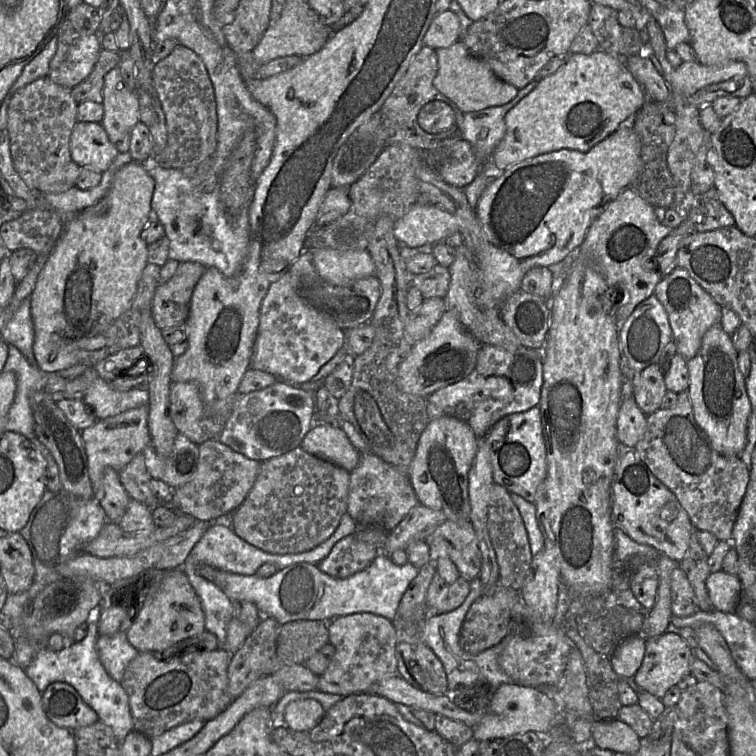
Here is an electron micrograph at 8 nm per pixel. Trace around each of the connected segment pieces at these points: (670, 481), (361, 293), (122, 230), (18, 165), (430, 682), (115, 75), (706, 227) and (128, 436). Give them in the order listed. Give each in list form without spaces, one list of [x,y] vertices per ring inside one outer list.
[[[688,389],[678,394],[677,404],[673,408],[661,407],[647,416],[646,431],[635,449],[654,476],[675,494],[696,530],[711,532],[719,541],[732,540],[733,527],[749,482],[750,468],[740,456],[727,456],[714,448],[694,418]]]
[[[303,251],[298,259],[290,266],[289,271],[291,278],[295,278],[295,288],[300,298],[310,307],[324,317],[331,320],[343,330],[364,325],[372,319],[375,308],[380,298],[380,282],[375,276],[358,279],[349,286],[335,286],[325,281],[316,271],[313,263],[312,251]]]
[[[131,161],[114,174],[105,196],[106,211],[103,214],[84,214],[82,210],[65,216],[67,219],[62,235],[47,257],[29,296],[34,326],[33,354],[42,371],[60,372],[76,365],[77,342],[102,334],[131,306],[138,281],[148,263],[148,244],[140,234],[153,216],[151,201],[154,188],[155,181],[146,166]]]
[[[48,76],[12,94],[7,111],[10,153],[16,172],[28,187],[61,193],[75,186],[81,167],[71,157],[69,142],[77,123],[77,108],[72,90],[54,83]]]
[[[425,643],[414,646],[414,653],[426,680],[426,691],[435,695],[449,694],[446,673],[440,659]]]
[[[119,66],[104,77],[101,125],[119,153],[129,151],[133,127],[140,122],[137,93],[125,87]]]
[[[715,186],[702,195],[695,196],[693,201],[693,206],[698,207],[695,231],[708,232],[736,225],[733,215],[721,202]]]
[[[147,404],[142,405],[113,417],[97,420],[92,426],[80,431],[87,456],[88,474],[93,494],[96,494],[106,468],[111,467],[119,472],[135,455],[142,454],[144,449],[151,445],[147,427],[148,413]]]

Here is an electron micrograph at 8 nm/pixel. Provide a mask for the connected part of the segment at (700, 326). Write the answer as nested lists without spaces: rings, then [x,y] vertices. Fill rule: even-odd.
[[[679,266],[660,280],[654,294],[667,312],[677,353],[686,361],[690,360],[698,353],[706,331],[721,323],[721,306],[691,277],[686,269]]]

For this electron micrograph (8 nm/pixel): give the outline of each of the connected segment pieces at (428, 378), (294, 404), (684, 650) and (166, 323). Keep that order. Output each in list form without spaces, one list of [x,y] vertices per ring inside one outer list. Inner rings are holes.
[[[445,311],[431,332],[411,348],[398,369],[398,385],[406,393],[428,398],[443,387],[467,377],[475,368],[481,343],[468,331],[452,311]]]
[[[276,381],[262,390],[240,396],[218,440],[249,459],[264,462],[298,448],[305,435],[315,424],[314,394],[288,382]]]
[[[664,632],[659,636],[646,639],[645,653],[641,666],[633,680],[637,688],[645,690],[661,699],[666,692],[690,673],[694,650],[677,633]]]
[[[180,262],[169,281],[158,285],[152,300],[152,317],[160,331],[186,322],[193,290],[205,270],[197,262]]]

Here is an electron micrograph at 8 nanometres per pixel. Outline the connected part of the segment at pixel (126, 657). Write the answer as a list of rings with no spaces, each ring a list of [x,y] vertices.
[[[125,632],[99,636],[96,649],[106,672],[118,682],[122,681],[129,662],[139,653],[127,641]]]

